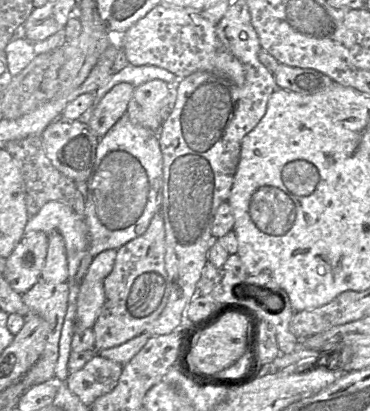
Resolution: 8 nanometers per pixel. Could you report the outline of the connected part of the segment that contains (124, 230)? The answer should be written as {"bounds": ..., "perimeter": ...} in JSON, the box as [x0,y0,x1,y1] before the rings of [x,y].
{"bounds":[25,113,163,382],"perimeter":[[[124,113],[107,133],[99,138],[95,162],[87,180],[84,215],[78,215],[71,207],[59,201],[48,201],[36,215],[29,217],[25,233],[42,231],[48,235],[56,230],[65,242],[69,295],[55,367],[54,380],[57,382],[65,382],[69,376],[68,361],[76,328],[77,298],[80,290],[75,275],[83,256],[89,253],[95,257],[104,250],[118,250],[130,240],[144,234],[153,216],[160,212],[162,199],[163,155],[158,132],[133,123],[128,114]]]}

